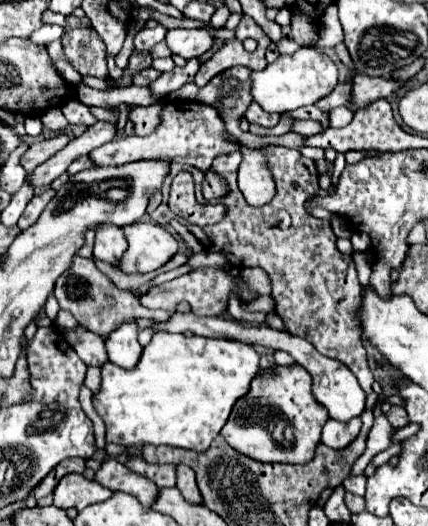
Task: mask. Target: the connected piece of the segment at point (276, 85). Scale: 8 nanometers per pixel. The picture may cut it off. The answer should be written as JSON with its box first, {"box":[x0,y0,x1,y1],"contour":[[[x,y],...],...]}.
{"box":[252,47,338,113],"contour":[[[300,47],[296,53],[280,55],[274,63],[268,63],[266,69],[252,73],[252,97],[268,113],[288,113],[304,105],[314,105],[316,101],[326,97],[336,87],[336,83],[338,83],[338,73],[334,61],[328,55],[316,51],[314,47]]]}

